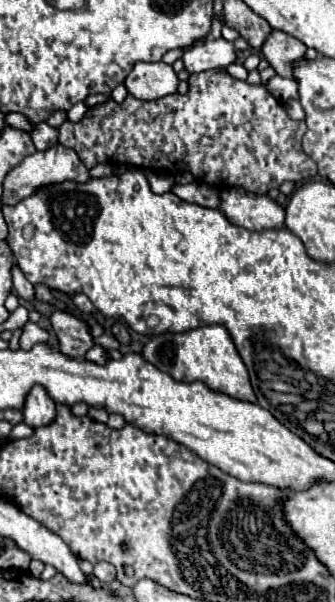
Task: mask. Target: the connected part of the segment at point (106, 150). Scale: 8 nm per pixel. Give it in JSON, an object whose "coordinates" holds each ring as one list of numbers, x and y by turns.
{"coordinates":[[209,70,191,74,187,94,171,94,159,100,137,100,131,94,117,104,115,100,105,100,91,106,83,120,65,120,59,126,59,142,73,148,87,168,95,164,135,164,139,168,161,170,165,174,191,172,197,182,215,188,243,188,253,194,267,194,279,188,287,180,307,182,317,176,315,162,303,154,301,138,307,126,303,120,291,120,285,106,273,98,267,88,251,86,247,82,235,80,225,70]]}

